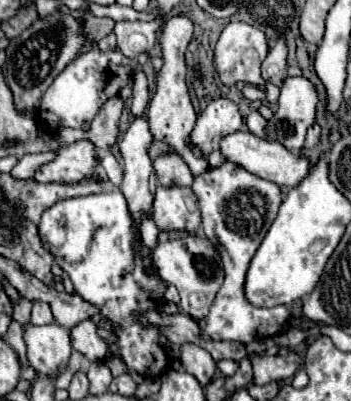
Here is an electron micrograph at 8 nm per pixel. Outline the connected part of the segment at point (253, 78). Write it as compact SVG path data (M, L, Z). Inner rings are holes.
M229 22L217 40L213 56L217 76L225 86L233 86L237 82L247 82L255 86L265 84L263 78L259 76L259 62L263 62L267 56L267 38L259 28L243 22Z

